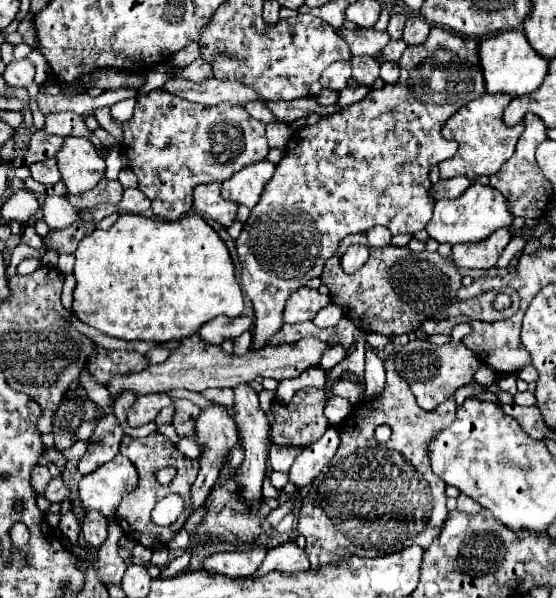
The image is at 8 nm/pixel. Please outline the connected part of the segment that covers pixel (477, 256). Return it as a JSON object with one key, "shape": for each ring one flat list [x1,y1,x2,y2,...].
{"shape":[[498,229,480,243,454,245,452,261,458,267,466,267,466,269,490,269,496,265,498,257,502,255,502,251,510,243,510,239,512,239,512,235,508,229]]}

